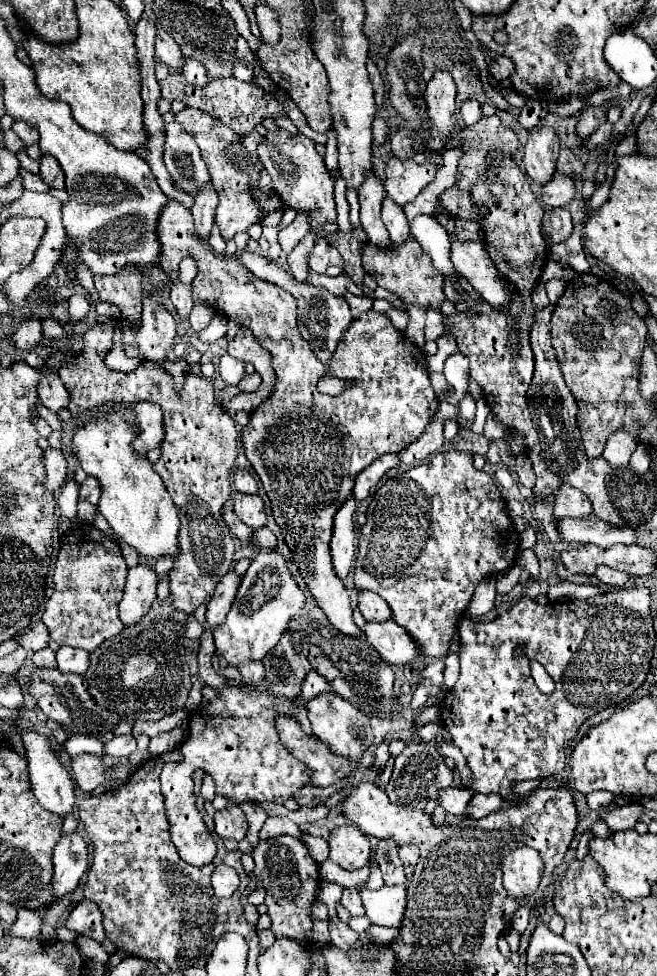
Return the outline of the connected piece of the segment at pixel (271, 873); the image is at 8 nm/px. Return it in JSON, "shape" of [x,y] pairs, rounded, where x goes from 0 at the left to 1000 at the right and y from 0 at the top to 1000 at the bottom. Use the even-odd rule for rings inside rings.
{"shape":[[[419,857],[403,863],[394,863],[385,871],[388,891],[385,895],[394,902],[394,908],[406,912],[403,928],[406,936],[412,941],[412,953],[419,959],[440,959],[452,965],[470,965],[473,963],[473,928],[482,918],[482,910],[489,908],[489,895],[486,885],[473,879],[467,867],[446,857]]]}

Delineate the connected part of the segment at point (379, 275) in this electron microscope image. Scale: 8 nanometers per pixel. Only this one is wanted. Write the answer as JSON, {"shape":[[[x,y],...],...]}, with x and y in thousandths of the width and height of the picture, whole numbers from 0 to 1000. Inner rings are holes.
{"shape":[[[623,244],[616,250],[601,252],[598,256],[580,256],[568,250],[556,250],[553,275],[571,283],[571,287],[580,295],[604,301],[616,314],[635,311],[641,316],[668,318],[677,307],[677,301],[674,301],[677,285],[659,275],[656,264],[644,258],[644,254],[638,252],[638,248],[632,244]]]}

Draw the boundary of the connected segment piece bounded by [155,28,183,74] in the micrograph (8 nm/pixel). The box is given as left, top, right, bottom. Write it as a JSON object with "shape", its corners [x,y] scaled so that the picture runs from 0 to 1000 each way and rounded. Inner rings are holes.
{"shape":[[[239,31],[239,43],[236,43],[236,55],[245,64],[251,64],[260,72],[269,72],[275,76],[275,68],[279,68],[279,55],[275,49],[269,47],[269,43],[251,33],[251,31]]]}

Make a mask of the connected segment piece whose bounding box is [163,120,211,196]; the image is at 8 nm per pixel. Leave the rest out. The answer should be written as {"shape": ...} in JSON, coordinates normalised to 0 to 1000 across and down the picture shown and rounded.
{"shape":[[[260,125],[251,129],[251,156],[248,156],[248,166],[272,191],[291,199],[300,201],[300,195],[321,184],[315,176],[315,168],[309,166],[300,148],[294,141],[275,133],[272,125]]]}

